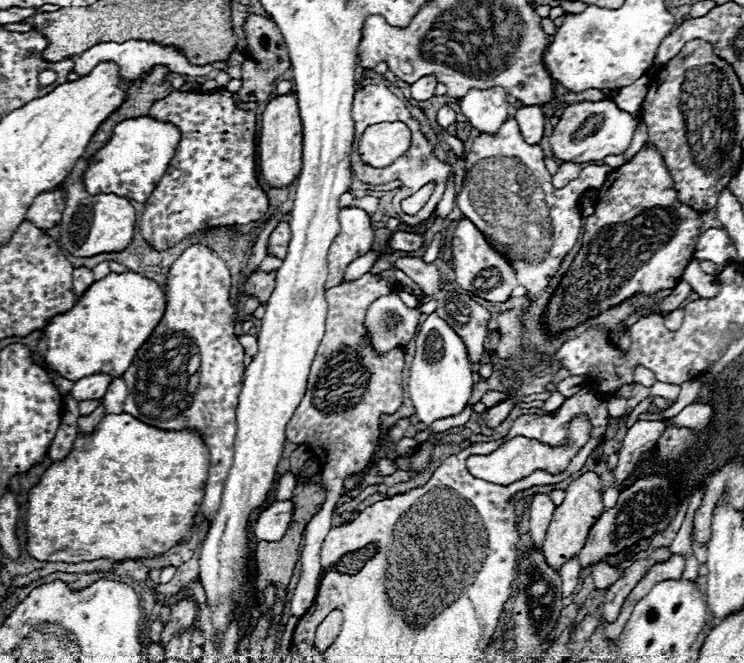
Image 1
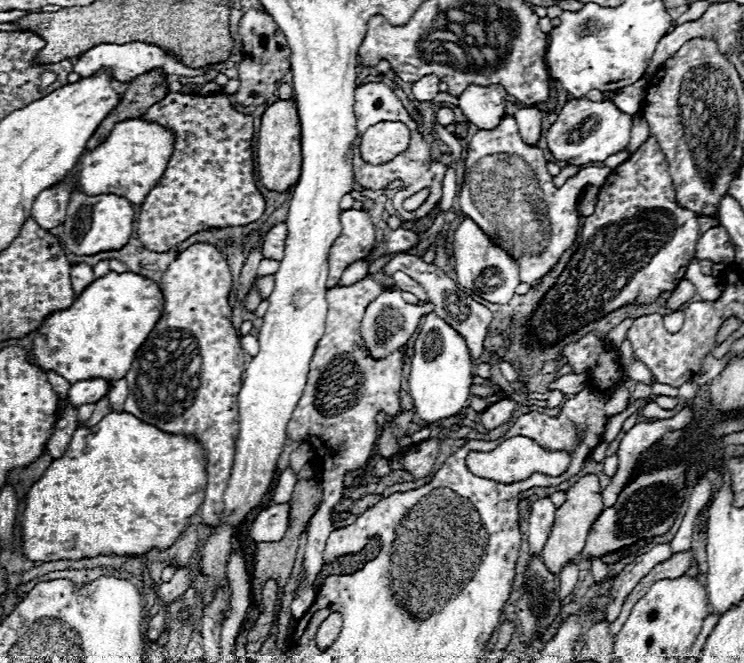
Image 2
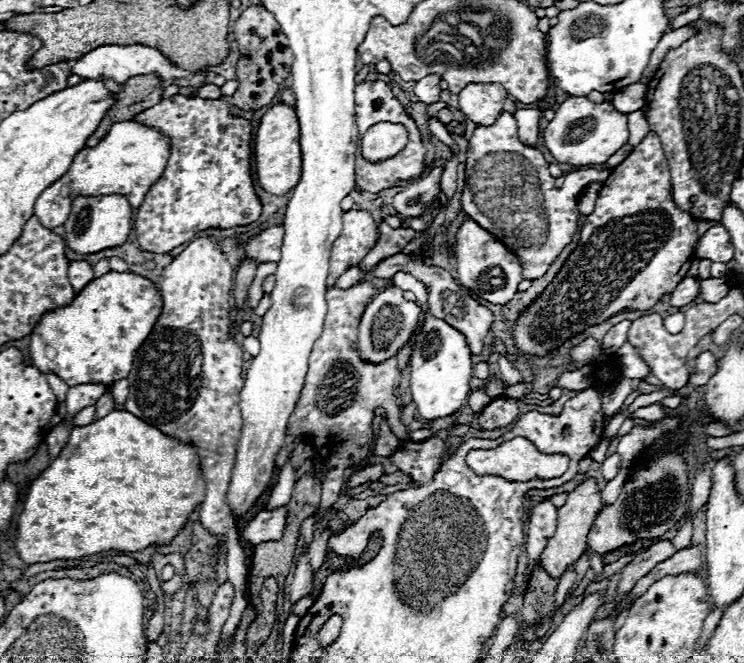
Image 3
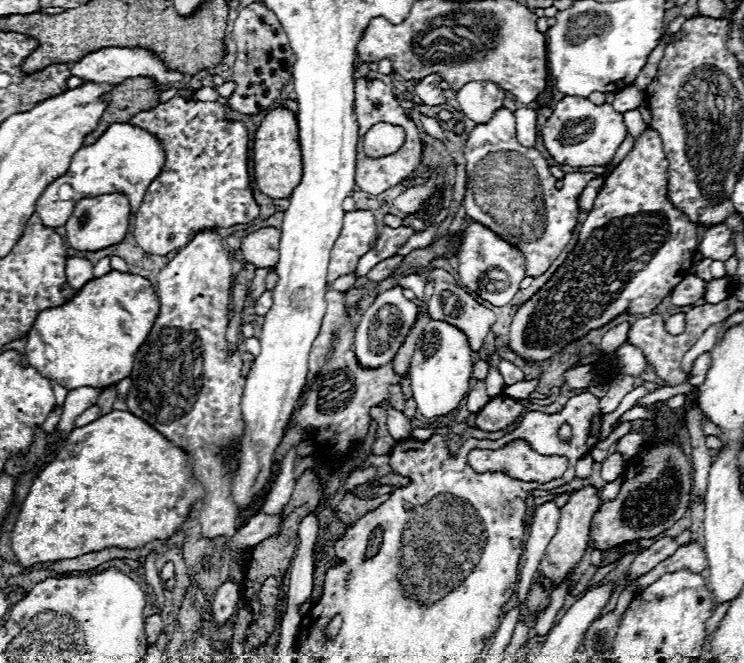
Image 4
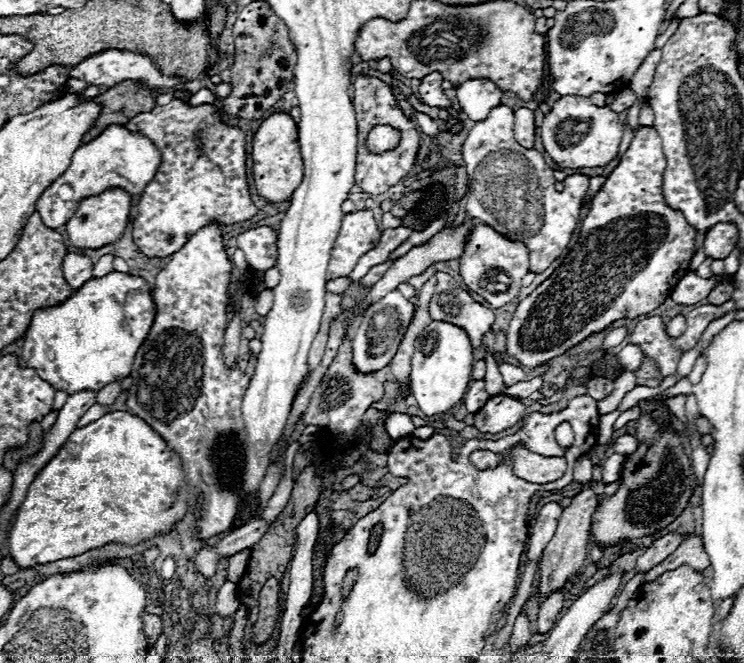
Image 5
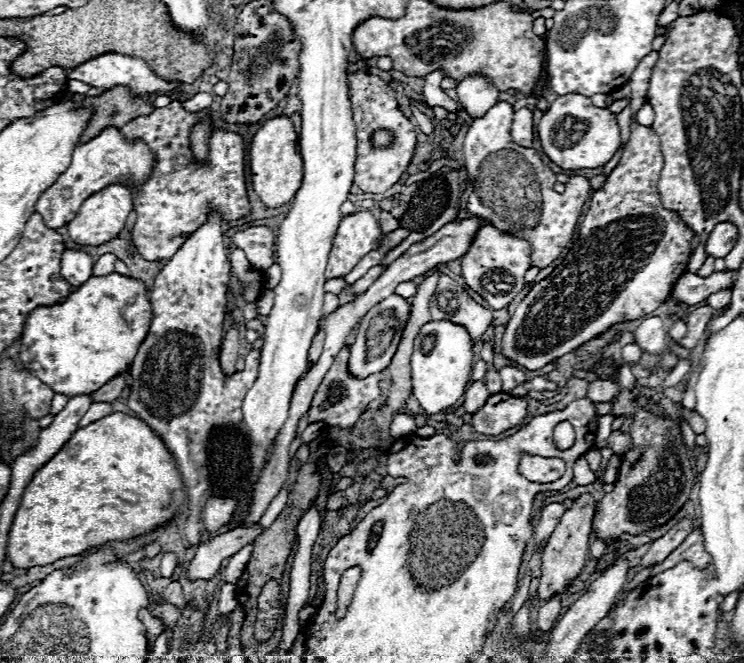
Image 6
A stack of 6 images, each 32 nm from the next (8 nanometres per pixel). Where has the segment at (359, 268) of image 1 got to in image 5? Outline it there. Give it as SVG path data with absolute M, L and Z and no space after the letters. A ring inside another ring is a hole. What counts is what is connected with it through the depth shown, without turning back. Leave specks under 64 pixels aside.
M342 276L342 278L330 280L330 282L326 284L326 290L328 290L328 292L338 292L338 294L342 294L342 292L346 292L350 286L352 286L352 280L346 278L346 276Z

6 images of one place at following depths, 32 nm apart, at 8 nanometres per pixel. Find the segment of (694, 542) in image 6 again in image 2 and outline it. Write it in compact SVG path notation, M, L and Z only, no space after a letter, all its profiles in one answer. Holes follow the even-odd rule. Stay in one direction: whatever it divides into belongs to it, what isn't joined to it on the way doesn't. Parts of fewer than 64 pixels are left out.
M678 552L678 554L672 554L666 562L656 564L656 566L634 586L634 590L628 594L628 598L626 598L626 602L624 602L624 606L622 606L620 616L608 626L610 634L616 636L616 634L622 630L622 626L624 626L624 622L628 620L630 610L634 608L636 600L640 600L640 596L644 596L654 582L664 580L664 578L680 578L680 576L688 570L688 564L690 564L692 558L694 558L694 552Z

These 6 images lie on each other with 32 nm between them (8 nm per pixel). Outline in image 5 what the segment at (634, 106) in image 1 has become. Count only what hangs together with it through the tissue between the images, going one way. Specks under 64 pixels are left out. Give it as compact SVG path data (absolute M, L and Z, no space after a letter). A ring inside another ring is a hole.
M626 88L626 90L618 92L618 96L616 96L614 102L610 104L610 108L612 108L614 112L624 112L624 110L628 110L636 100L638 100L638 96L634 94L634 90L632 90L632 88Z

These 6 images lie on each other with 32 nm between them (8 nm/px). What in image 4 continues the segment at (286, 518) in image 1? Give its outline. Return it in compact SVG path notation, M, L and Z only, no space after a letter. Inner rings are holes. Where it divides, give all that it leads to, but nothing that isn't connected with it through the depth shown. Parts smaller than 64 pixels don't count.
M282 512L278 514L256 514L246 526L242 526L236 536L232 538L232 544L242 548L244 546L256 546L258 542L270 538L270 536L276 536L280 532L280 526L282 526Z

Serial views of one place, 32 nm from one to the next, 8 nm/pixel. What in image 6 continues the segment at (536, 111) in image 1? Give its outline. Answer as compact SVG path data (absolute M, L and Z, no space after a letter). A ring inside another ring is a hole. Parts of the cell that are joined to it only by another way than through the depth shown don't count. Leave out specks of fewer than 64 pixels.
M520 108L514 112L514 122L512 122L512 140L516 144L530 148L534 140L534 122L532 122L532 112L528 108Z

